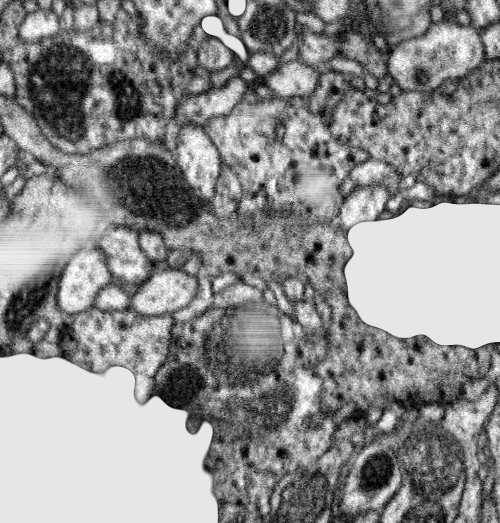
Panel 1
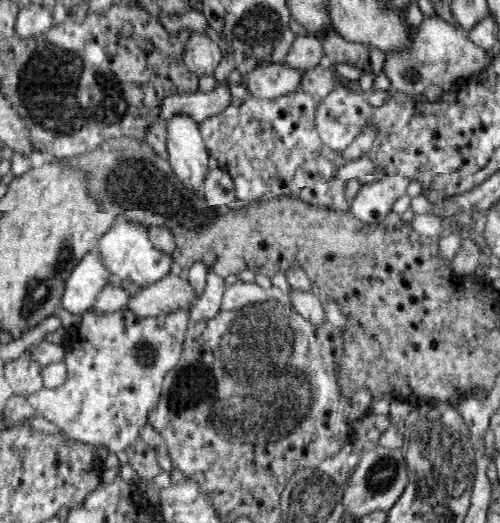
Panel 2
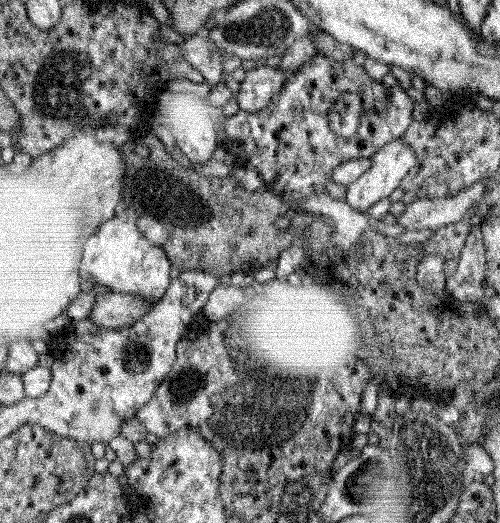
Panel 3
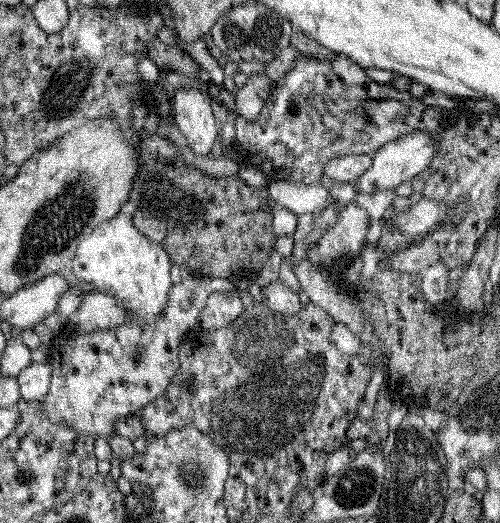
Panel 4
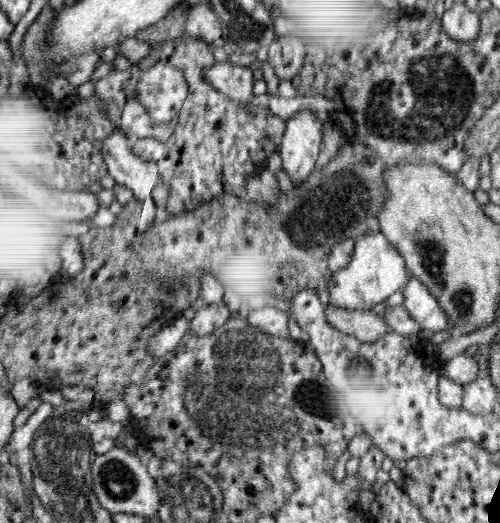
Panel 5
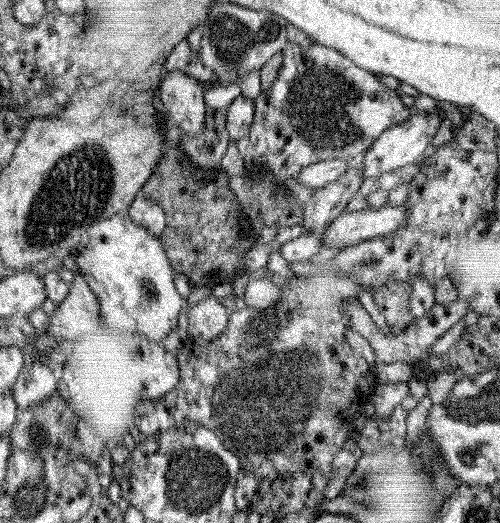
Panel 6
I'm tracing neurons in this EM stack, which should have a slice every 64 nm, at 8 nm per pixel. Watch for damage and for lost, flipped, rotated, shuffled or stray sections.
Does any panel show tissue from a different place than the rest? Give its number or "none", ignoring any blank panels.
none

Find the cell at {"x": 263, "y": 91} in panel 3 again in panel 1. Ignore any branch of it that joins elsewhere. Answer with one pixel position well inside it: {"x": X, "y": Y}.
{"x": 296, "y": 78}

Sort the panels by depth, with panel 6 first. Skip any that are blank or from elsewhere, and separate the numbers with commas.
6, 4, 3, 5, 2, 1

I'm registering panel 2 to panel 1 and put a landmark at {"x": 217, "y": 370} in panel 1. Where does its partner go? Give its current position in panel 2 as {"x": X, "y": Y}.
{"x": 227, "y": 369}

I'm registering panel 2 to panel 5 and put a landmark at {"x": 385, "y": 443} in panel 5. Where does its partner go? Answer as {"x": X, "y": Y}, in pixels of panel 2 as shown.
{"x": 122, "y": 430}

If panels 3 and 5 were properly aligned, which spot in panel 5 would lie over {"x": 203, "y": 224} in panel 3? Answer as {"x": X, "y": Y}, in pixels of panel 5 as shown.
{"x": 293, "y": 239}

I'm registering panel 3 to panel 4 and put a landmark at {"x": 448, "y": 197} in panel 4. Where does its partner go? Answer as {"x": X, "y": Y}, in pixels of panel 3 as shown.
{"x": 432, "y": 199}

